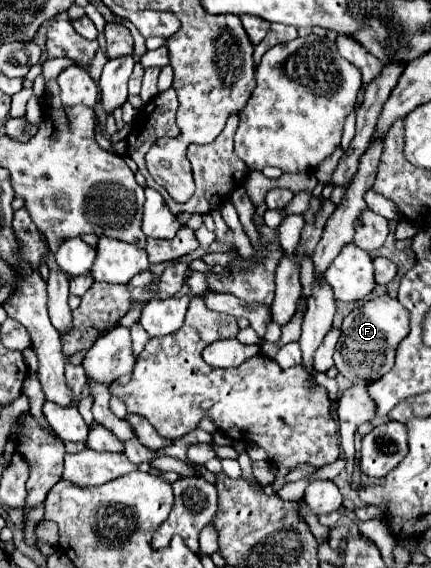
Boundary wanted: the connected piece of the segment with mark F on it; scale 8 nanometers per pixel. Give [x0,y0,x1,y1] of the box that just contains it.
[335,295,409,385]

